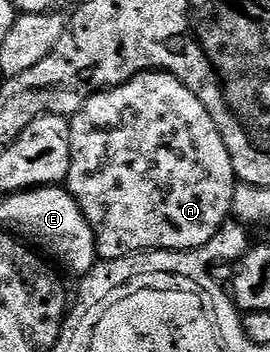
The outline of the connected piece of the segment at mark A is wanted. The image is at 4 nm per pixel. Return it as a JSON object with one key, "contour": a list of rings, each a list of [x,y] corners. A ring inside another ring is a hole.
{"contour":[[[145,71],[122,85],[99,91],[98,94],[91,95],[76,115],[71,116],[70,173],[66,180],[66,190],[74,197],[78,209],[82,209],[96,238],[96,254],[101,260],[115,261],[127,255],[138,255],[141,251],[196,251],[206,245],[206,241],[210,241],[214,233],[218,233],[223,223],[229,222],[237,184],[226,141],[222,141],[222,133],[218,133],[218,125],[214,125],[214,117],[206,113],[206,105],[202,105],[202,101],[198,101],[198,97],[194,97],[194,93],[190,93],[190,89],[182,85],[182,81],[166,71]]]}

